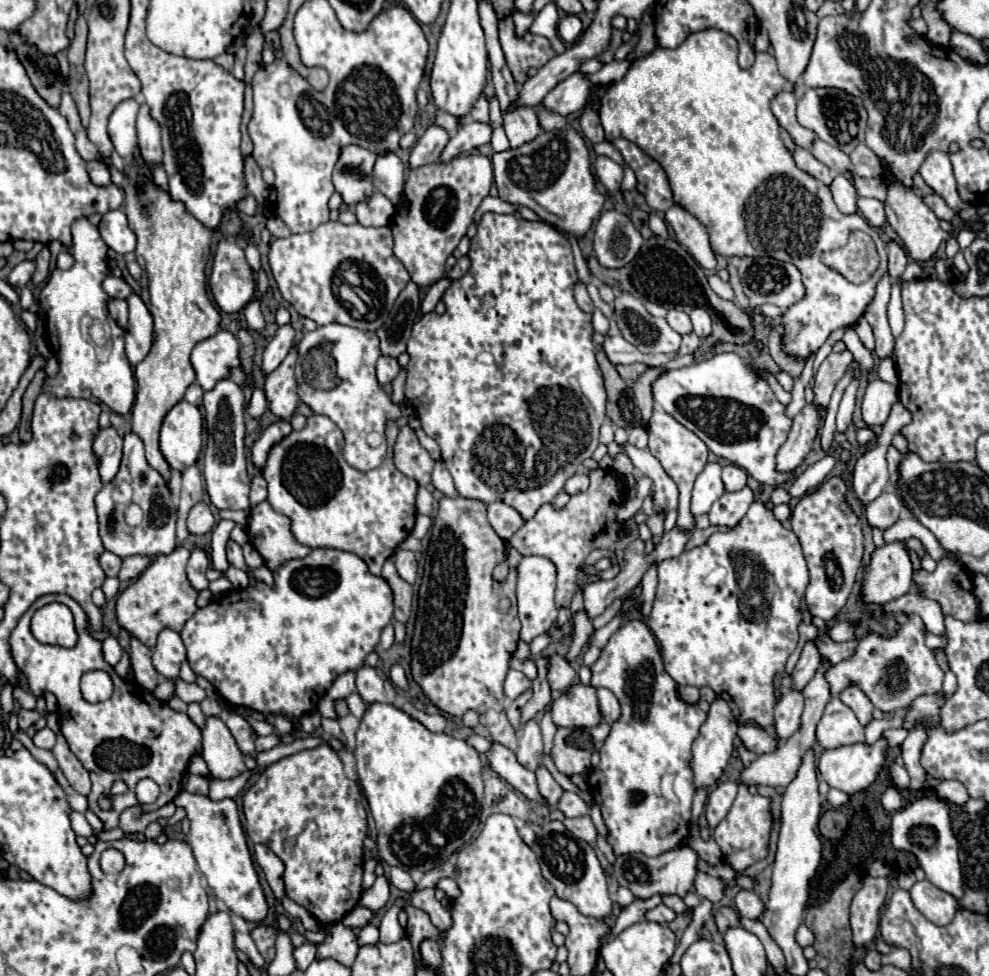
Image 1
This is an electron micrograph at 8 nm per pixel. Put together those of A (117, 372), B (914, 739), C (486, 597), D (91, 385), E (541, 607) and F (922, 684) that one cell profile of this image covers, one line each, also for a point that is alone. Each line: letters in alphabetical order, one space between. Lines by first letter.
A D
B
C
E
F

